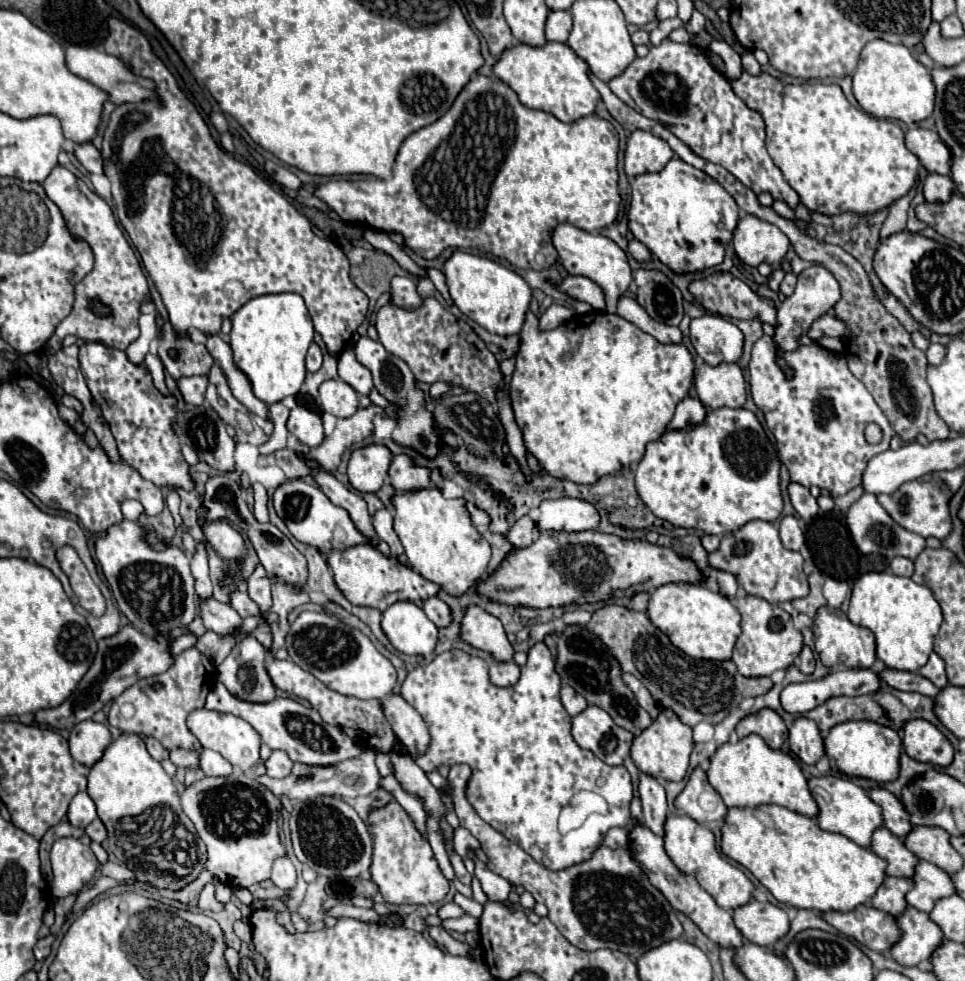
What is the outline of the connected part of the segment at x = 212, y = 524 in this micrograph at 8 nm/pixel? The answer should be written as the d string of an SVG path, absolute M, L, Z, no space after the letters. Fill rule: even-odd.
M200 506L196 510L198 514L198 524L202 528L202 534L206 538L206 542L216 550L216 554L222 558L222 560L228 560L230 562L230 568L228 568L228 574L224 578L220 578L218 586L220 588L230 588L234 586L236 590L240 592L246 592L246 580L238 578L238 570L242 568L242 562L244 558L248 556L248 550L246 550L246 542L242 538L242 534L226 520L218 518L218 520L208 520L208 510L206 506Z

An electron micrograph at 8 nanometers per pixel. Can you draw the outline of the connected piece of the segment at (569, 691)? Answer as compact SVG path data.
M562 686L560 696L562 696L562 704L564 704L564 708L566 708L566 712L568 712L570 716L580 714L580 712L588 706L588 702L584 700L584 696L580 696L580 694L578 694L574 688L570 688L570 686Z

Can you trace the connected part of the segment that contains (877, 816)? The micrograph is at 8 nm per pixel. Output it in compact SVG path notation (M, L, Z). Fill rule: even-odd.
M836 776L810 778L808 786L810 786L810 792L814 794L814 798L818 802L818 808L820 808L818 818L816 818L818 826L822 830L842 834L842 836L850 838L852 842L856 842L858 846L868 848L870 842L872 842L874 830L884 824L884 818L882 818L880 806L870 800L870 796L866 794L866 790L860 788L860 786L856 786L848 778L836 778Z

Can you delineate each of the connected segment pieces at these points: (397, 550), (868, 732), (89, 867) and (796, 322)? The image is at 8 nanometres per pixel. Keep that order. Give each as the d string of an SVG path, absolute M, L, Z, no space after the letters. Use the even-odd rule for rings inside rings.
M386 508L378 510L378 512L372 516L372 524L374 524L376 534L380 536L380 540L384 540L384 542L390 546L390 550L394 552L394 556L402 556L402 554L404 554L404 548L402 548L400 538L396 536L396 532L394 532L394 528L392 528L392 514L390 514Z
M872 720L842 722L830 728L828 736L824 738L824 746L826 746L826 756L830 760L830 768L834 772L840 772L846 776L870 778L876 782L890 782L898 778L902 740L898 732L890 726L874 724Z
M60 838L52 846L52 892L58 898L78 894L86 884L92 882L98 860L90 846L76 838Z
M812 264L810 268L802 270L798 274L798 284L796 284L794 294L788 296L778 306L778 326L776 326L774 342L778 342L778 346L782 350L796 350L798 348L798 338L802 334L806 334L810 324L818 316L824 316L838 300L840 300L840 284L828 268L824 268L822 264Z

